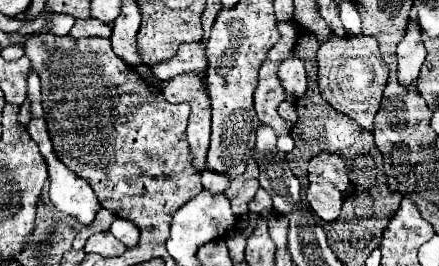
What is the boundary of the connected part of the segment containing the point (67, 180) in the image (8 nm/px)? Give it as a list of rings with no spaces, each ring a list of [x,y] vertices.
[[[30,68],[30,72],[28,72],[28,102],[30,102],[30,114],[32,114],[32,120],[30,120],[30,124],[28,124],[28,132],[30,132],[30,136],[34,138],[34,142],[40,146],[40,152],[42,152],[42,156],[46,158],[46,164],[48,164],[48,174],[50,174],[50,200],[52,200],[52,204],[54,204],[58,210],[62,210],[62,212],[74,216],[78,222],[82,222],[82,224],[92,224],[94,218],[96,218],[96,214],[98,214],[98,210],[100,210],[102,206],[100,206],[100,202],[98,202],[94,190],[90,188],[90,184],[88,184],[86,180],[82,180],[80,176],[76,176],[72,170],[66,170],[64,164],[58,160],[58,156],[56,156],[56,152],[54,152],[54,148],[52,148],[52,144],[50,144],[50,136],[48,136],[44,112],[42,112],[40,78],[38,78],[38,74],[34,74],[32,68]]]

